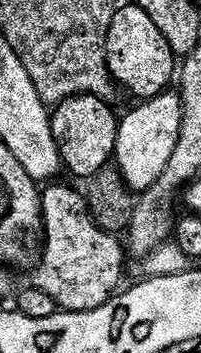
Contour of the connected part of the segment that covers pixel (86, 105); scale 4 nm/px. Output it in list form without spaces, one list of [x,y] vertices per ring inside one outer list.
[[[73,95],[57,103],[51,109],[52,136],[56,139],[56,149],[60,152],[60,163],[76,176],[87,178],[105,167],[113,159],[116,150],[117,113],[112,113],[113,105],[93,95]]]

